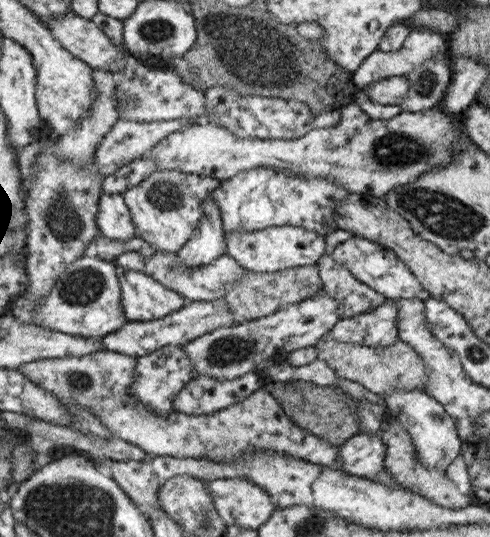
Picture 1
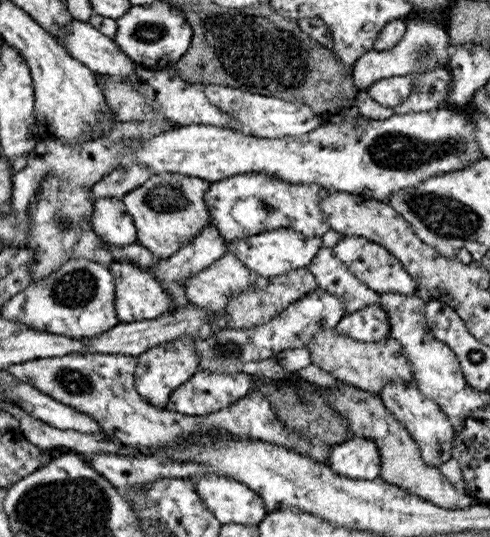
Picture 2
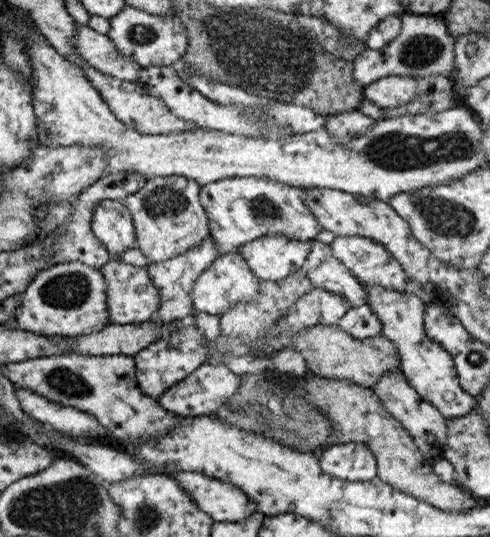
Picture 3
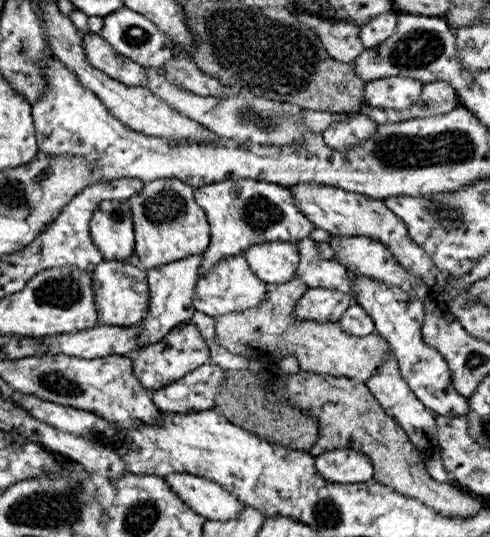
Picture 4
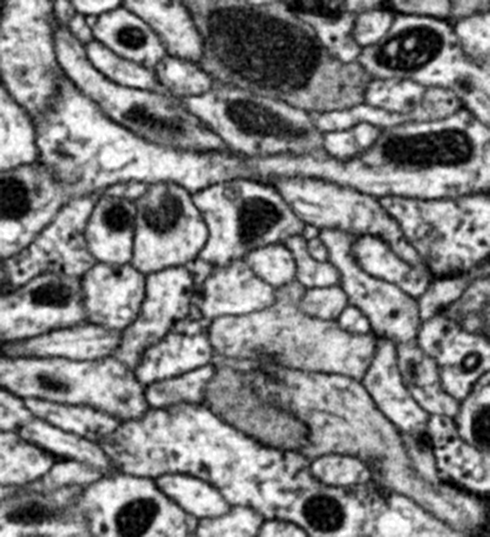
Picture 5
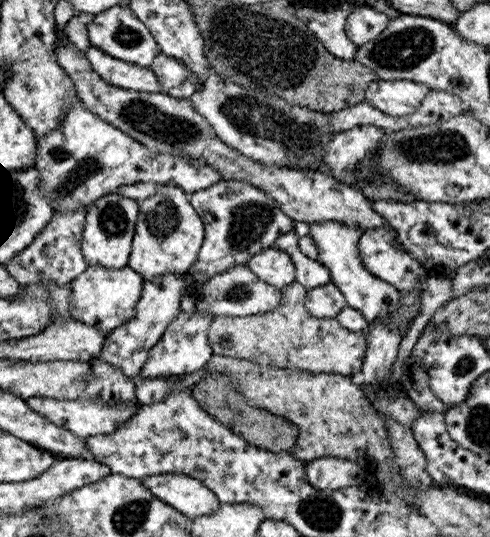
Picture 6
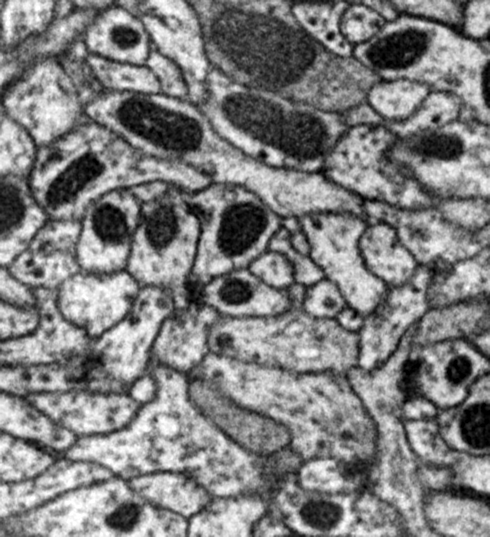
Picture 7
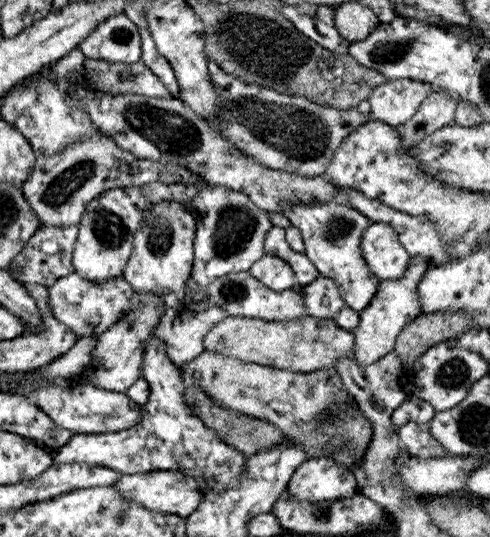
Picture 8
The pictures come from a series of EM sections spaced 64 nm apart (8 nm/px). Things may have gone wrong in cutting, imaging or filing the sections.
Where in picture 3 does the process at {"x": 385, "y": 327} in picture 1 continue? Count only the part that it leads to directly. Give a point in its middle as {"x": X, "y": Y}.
{"x": 361, "y": 322}

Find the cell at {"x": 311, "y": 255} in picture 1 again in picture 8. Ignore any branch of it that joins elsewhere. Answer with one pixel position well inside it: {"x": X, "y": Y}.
{"x": 276, "y": 274}

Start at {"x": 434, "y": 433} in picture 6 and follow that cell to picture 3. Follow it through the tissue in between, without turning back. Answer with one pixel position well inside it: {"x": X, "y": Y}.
{"x": 484, "y": 465}

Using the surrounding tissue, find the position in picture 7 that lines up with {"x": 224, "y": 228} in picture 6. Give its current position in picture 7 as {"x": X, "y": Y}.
{"x": 224, "y": 228}

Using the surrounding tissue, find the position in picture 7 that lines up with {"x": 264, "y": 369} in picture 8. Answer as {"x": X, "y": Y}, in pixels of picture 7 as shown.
{"x": 264, "y": 369}

